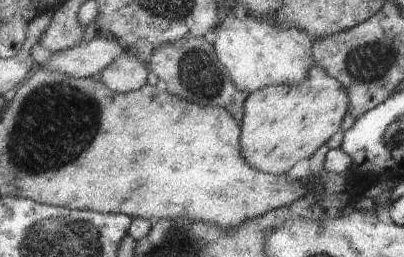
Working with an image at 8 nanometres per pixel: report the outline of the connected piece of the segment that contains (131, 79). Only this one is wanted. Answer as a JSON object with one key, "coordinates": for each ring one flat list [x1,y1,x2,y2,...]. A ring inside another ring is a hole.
{"coordinates":[[130,48,99,77,114,92,130,94,148,86,148,73,148,67]]}

